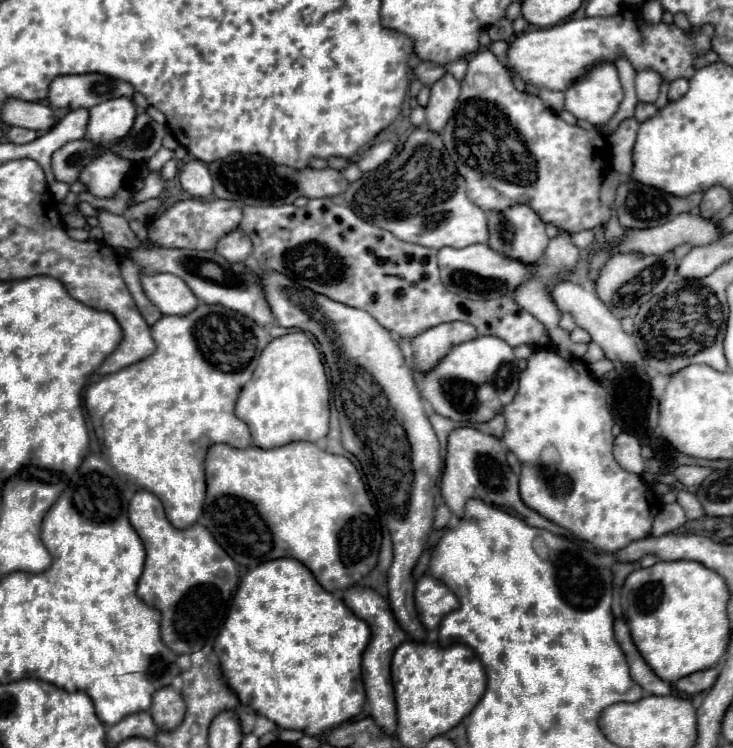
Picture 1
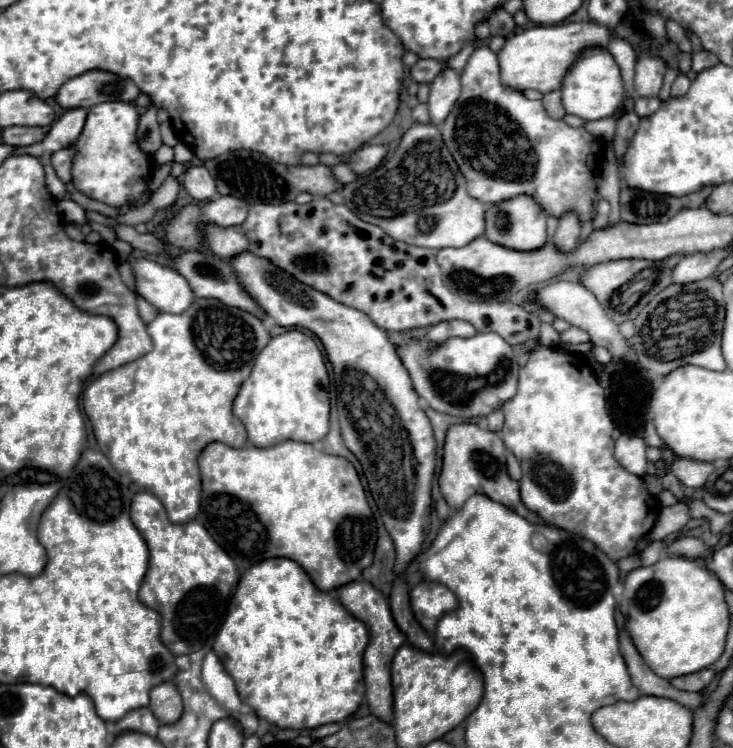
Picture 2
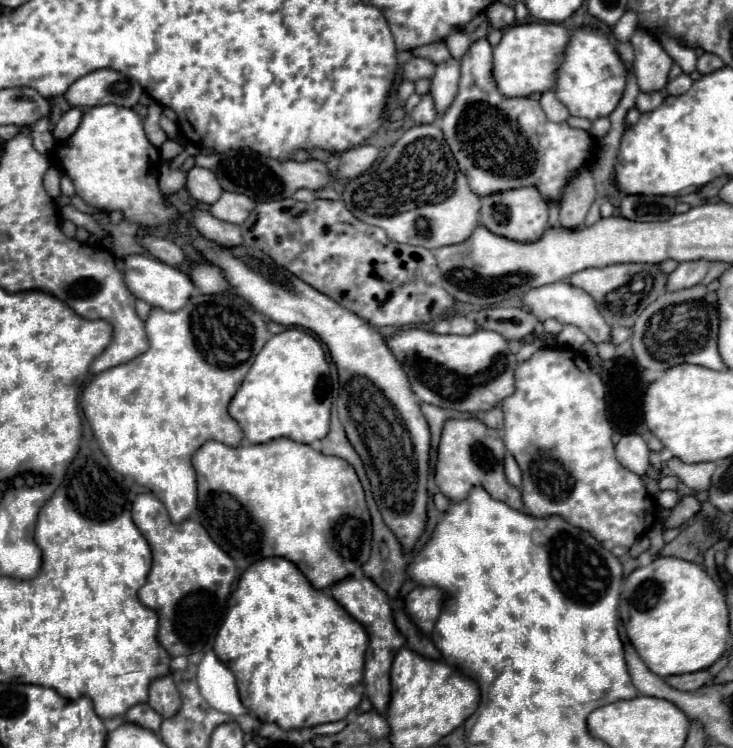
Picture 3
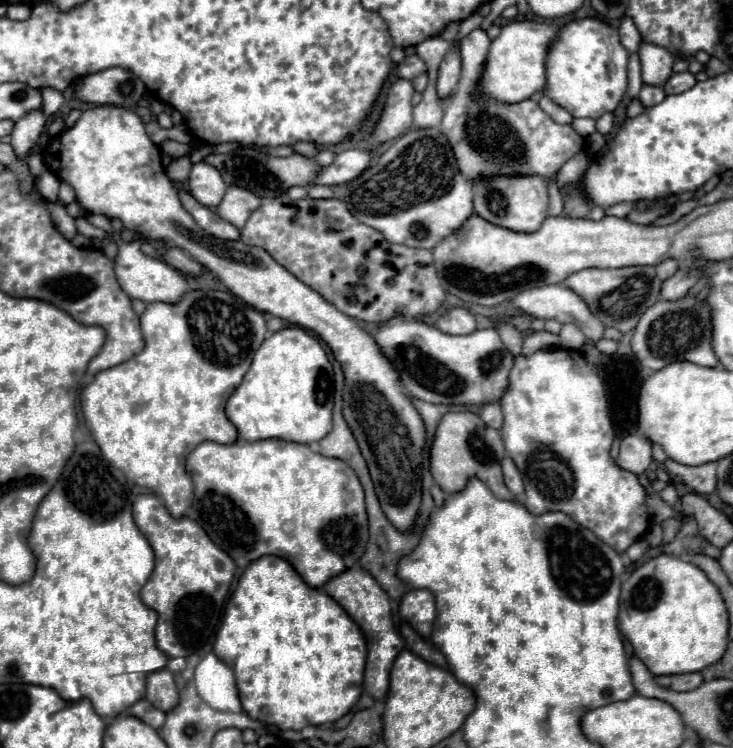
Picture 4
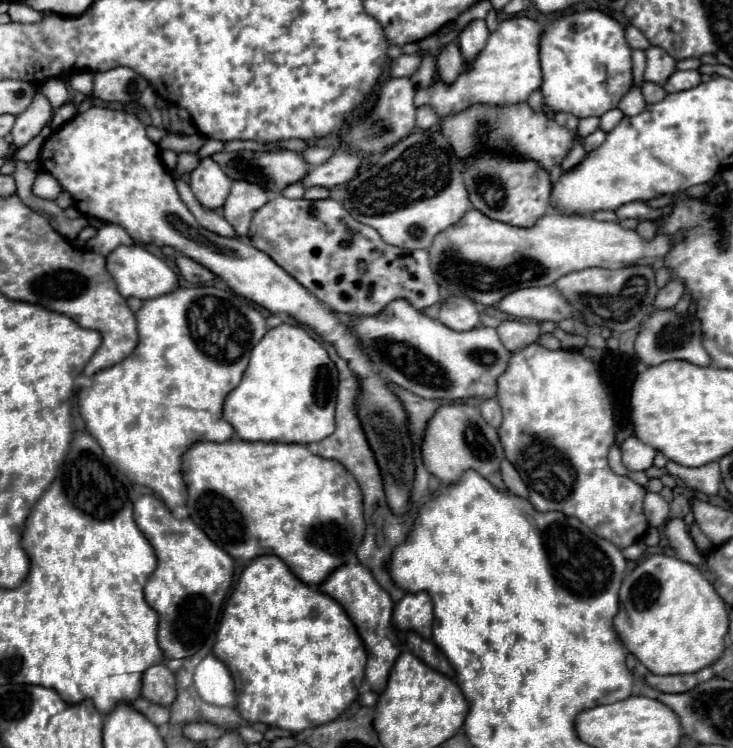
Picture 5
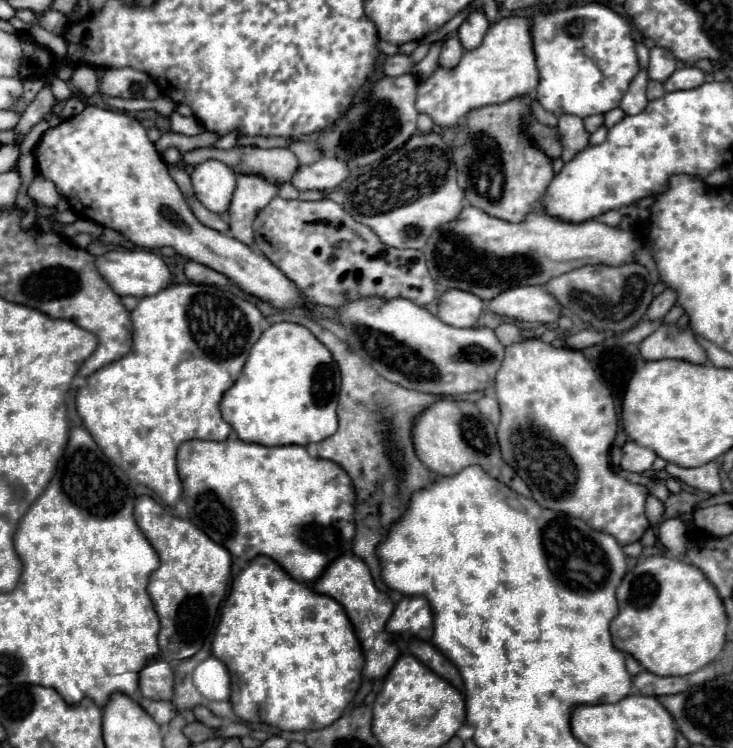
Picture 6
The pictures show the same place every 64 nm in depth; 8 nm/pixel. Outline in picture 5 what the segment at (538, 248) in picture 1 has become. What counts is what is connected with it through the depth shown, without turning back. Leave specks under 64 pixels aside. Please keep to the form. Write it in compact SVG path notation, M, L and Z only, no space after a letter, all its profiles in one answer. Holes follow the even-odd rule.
M480 154L462 166L462 174L468 184L472 206L492 220L528 228L546 214L546 208L550 210L550 176L536 162Z

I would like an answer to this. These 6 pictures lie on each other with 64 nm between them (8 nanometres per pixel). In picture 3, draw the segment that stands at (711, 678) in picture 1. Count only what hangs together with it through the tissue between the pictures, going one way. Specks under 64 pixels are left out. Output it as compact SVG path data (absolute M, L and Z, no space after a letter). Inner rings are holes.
M700 670L700 672L692 672L692 674L682 674L682 676L668 676L666 682L672 684L672 688L676 690L698 690L702 688L710 678L708 670Z

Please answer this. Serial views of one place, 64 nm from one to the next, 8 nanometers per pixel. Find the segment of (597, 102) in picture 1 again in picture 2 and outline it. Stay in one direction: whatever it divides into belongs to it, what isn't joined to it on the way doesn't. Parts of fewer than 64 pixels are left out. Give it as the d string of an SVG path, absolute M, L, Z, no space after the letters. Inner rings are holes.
M588 48L580 54L578 62L568 70L562 86L562 104L568 114L574 114L582 120L602 120L616 114L624 102L624 86L620 78L618 64L612 54L604 48Z

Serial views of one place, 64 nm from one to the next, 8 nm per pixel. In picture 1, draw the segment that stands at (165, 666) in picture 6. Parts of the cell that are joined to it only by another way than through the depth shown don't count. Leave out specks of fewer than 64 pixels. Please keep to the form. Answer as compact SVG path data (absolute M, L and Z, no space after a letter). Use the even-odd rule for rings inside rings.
M172 686L160 688L152 696L150 716L160 732L172 732L182 724L186 716L186 704Z

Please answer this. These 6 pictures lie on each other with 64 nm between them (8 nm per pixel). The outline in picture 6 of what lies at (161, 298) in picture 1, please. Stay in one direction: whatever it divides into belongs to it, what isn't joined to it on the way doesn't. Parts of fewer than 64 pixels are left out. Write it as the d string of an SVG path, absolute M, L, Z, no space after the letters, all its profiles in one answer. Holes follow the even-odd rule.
M142 248L112 250L112 252L106 252L104 256L98 256L96 266L118 296L136 296L136 298L152 296L172 282L172 274L168 266L152 250L142 250Z

